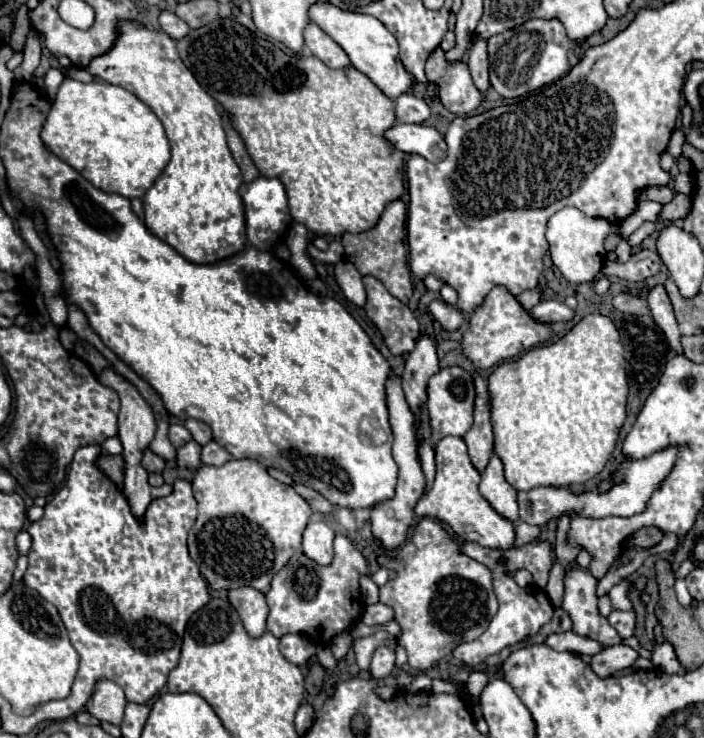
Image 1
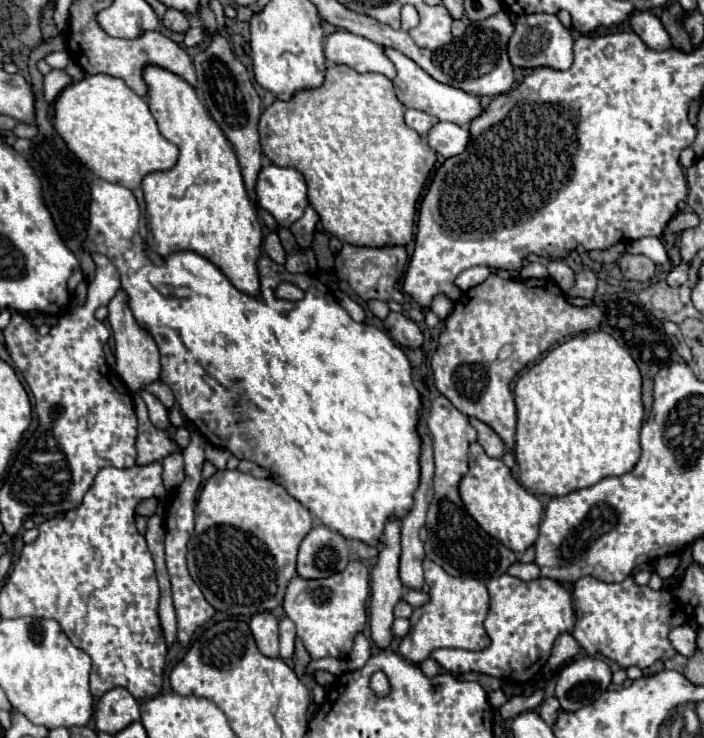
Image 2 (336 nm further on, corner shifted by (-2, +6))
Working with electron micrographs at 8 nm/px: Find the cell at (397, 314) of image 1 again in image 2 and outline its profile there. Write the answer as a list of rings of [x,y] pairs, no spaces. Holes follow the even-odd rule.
[[[391,312],[385,320],[385,328],[389,330],[391,338],[397,340],[401,346],[409,346],[409,348],[419,348],[423,344],[423,334],[417,328],[415,322],[411,322],[407,316]]]

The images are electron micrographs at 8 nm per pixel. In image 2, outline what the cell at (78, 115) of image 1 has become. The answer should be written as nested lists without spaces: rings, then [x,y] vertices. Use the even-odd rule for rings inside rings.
[[[95,74],[95,76],[85,76],[79,82],[69,84],[59,98],[55,100],[55,130],[59,136],[67,142],[67,148],[99,178],[121,184],[129,190],[135,190],[141,186],[141,180],[151,174],[151,172],[163,172],[171,170],[177,162],[177,146],[167,142],[159,128],[157,122],[149,110],[149,104],[145,98],[137,96],[121,78],[109,76],[109,74]]]

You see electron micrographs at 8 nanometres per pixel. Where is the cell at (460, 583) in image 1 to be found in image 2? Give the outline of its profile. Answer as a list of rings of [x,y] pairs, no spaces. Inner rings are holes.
[[[423,562],[425,582],[429,584],[431,602],[427,606],[415,608],[411,614],[411,630],[403,638],[399,652],[405,660],[419,664],[431,650],[437,648],[463,648],[463,650],[483,650],[491,644],[483,620],[489,612],[489,592],[483,582],[473,578],[451,578],[445,570],[439,570],[435,562]]]

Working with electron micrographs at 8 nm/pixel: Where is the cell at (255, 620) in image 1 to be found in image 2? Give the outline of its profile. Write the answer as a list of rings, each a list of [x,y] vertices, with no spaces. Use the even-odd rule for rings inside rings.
[[[271,612],[255,614],[251,618],[251,632],[255,636],[257,648],[263,656],[279,658],[279,632],[277,632],[277,618]]]

